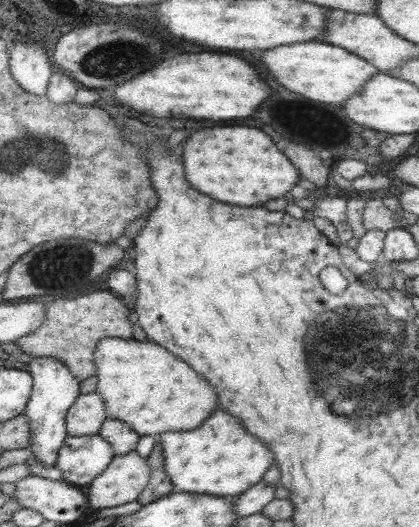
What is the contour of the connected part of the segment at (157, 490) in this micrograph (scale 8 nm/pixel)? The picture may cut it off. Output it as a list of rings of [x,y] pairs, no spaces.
[[[158,440],[151,455],[148,457],[149,465],[152,467],[152,478],[147,489],[145,489],[144,493],[141,494],[141,497],[138,500],[138,503],[142,506],[155,503],[155,501],[158,501],[167,495],[171,495],[176,491],[175,484],[166,470],[163,451],[163,442]]]

